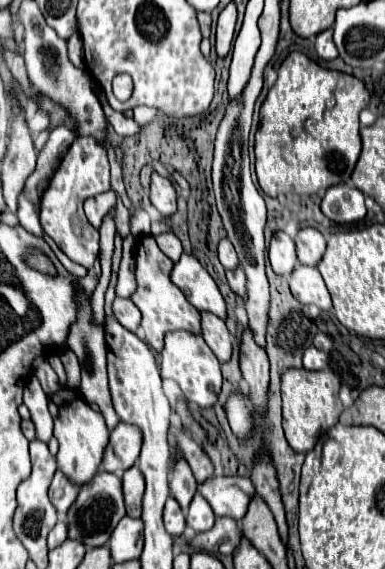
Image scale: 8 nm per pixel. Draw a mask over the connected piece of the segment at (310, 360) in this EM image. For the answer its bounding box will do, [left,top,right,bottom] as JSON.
[303,346,329,370]

